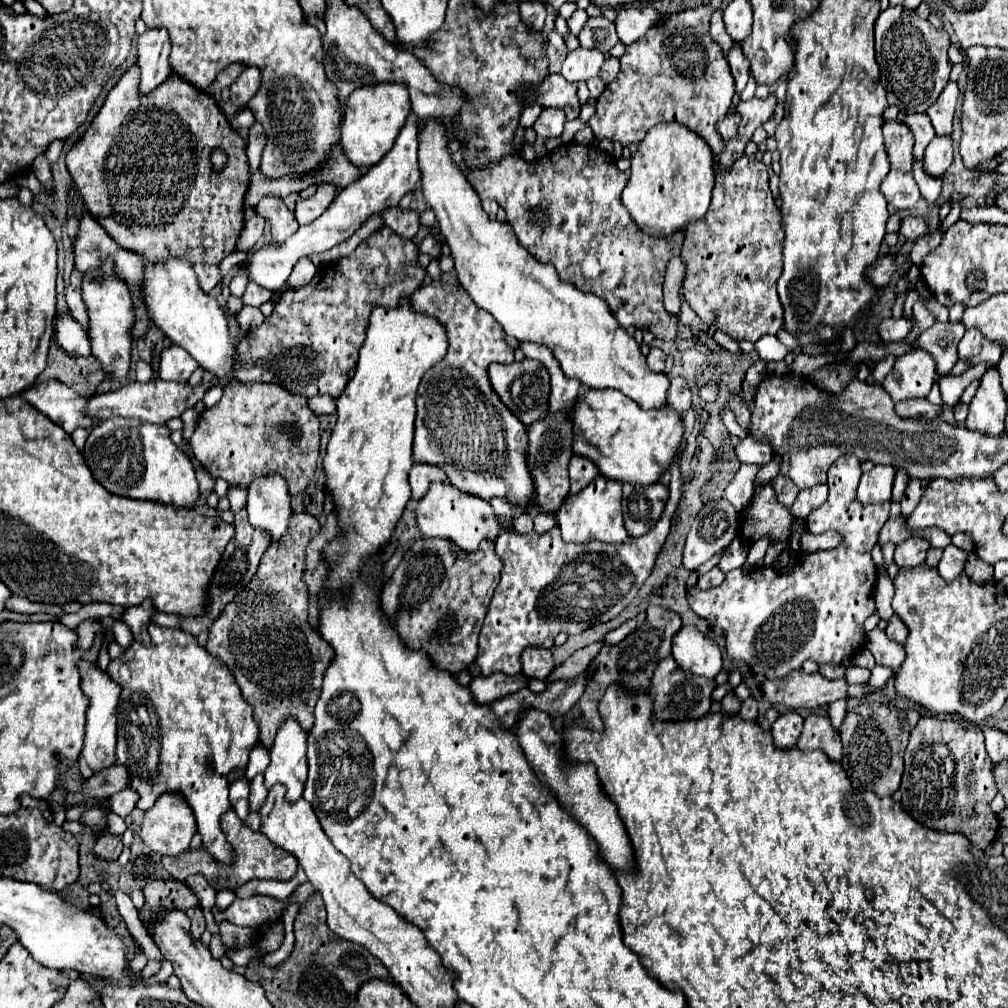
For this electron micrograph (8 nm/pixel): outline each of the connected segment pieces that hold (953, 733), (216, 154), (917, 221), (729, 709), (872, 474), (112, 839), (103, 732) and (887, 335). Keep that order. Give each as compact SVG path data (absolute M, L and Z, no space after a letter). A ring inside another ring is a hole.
M921 716L911 730L905 752L901 794L905 812L927 828L961 832L981 850L997 838L999 820L989 806L997 794L997 786L993 782L991 758L985 750L979 726L963 726L957 720Z
M215 148L211 152L211 166L213 166L213 170L221 172L225 168L225 164L227 164L227 154L221 148Z
M905 216L903 222L901 222L899 234L903 234L905 240L913 242L913 240L917 240L919 236L927 234L927 230L929 230L929 226L927 226L927 222L925 222L923 218L919 218L919 216Z
M729 692L729 694L721 700L721 706L723 706L723 712L725 712L725 714L737 714L737 712L739 712L739 706L741 706L741 700L735 696L735 692Z
M877 464L873 470L863 472L859 488L857 488L859 502L871 504L871 502L891 500L893 476L895 476L895 468L893 466L883 466L883 464Z
M103 834L97 838L95 846L93 846L93 854L101 860L107 860L107 862L115 862L119 858L123 850L123 844L121 844L121 838L115 836L115 834Z
M79 660L77 662L81 672L81 690L91 700L87 708L87 724L85 724L85 746L83 746L83 758L89 764L91 770L103 770L115 764L115 740L117 740L117 702L119 702L119 684L111 680L109 674L105 674L97 662Z
M887 318L877 326L877 334L881 336L883 342L899 342L907 336L911 326L913 326L913 322L907 318L899 318L899 320Z

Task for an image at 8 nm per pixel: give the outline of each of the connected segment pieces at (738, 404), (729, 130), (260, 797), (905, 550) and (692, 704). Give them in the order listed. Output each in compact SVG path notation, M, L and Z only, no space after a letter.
M739 394L732 396L727 406L734 412L738 424L746 430L751 422L751 413L741 396Z
M729 112L729 114L717 124L717 130L719 130L719 134L721 134L723 140L729 140L729 138L733 138L733 136L737 134L737 126L739 126L739 116L733 114L733 112Z
M260 773L256 775L251 782L251 793L249 797L251 811L259 811L268 792L264 786L264 774Z
M909 538L901 544L897 544L895 550L895 564L899 568L907 566L919 566L925 562L925 554L931 548L931 544L925 538Z
M667 656L663 662L659 662L655 670L655 678L651 682L649 694L655 698L655 714L659 720L689 720L689 718L701 718L709 712L711 706L711 692L715 690L717 682L709 678L699 678L697 674L687 674L685 670L679 670L677 662Z

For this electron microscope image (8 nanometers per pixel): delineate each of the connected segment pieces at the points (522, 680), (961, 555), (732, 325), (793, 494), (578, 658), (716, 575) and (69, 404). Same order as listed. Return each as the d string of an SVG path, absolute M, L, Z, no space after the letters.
M491 674L491 676L477 676L471 680L469 688L479 704L491 704L499 698L505 698L507 694L513 694L527 686L525 674Z
M949 544L943 552L943 558L939 562L939 574L951 582L955 580L961 572L963 572L963 566L965 566L965 558L967 558L967 552L955 548L953 544Z
M743 156L739 158L739 162L733 164L727 174L717 178L717 184L713 188L713 202L705 218L691 222L685 228L685 242L681 250L681 258L687 266L683 280L685 300L691 304L691 308L703 322L719 326L719 330L727 332L733 340L777 334L783 328L783 308L775 288L783 268L781 248L781 214L769 190L767 166L763 162L757 162L755 158Z
M785 476L773 478L773 480L771 480L771 486L773 486L775 494L777 494L777 502L781 502L781 504L787 506L787 508L795 502L795 498L797 498L797 494L799 494L799 488L797 488L789 478L785 478Z
M593 642L581 650L577 650L575 654L571 654L557 670L553 670L553 674L547 678L547 682L553 682L553 680L571 680L571 678L577 678L585 668L587 664L595 658L595 654L599 654L601 646L605 642Z
M711 568L709 572L705 572L705 574L699 576L697 586L699 586L701 590L705 590L705 588L713 588L713 586L717 586L723 578L725 578L725 574L723 574L719 568Z
M51 380L41 382L37 386L31 386L23 392L23 398L39 412L43 412L51 422L57 422L67 434L71 434L77 428L91 430L97 422L91 422L87 418L85 406L89 402L89 396L79 396L69 386Z

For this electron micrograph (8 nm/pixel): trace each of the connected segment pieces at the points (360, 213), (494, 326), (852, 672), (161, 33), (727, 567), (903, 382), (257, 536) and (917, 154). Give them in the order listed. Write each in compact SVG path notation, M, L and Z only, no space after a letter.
M409 114L405 126L401 128L401 132L397 136L397 142L395 142L393 150L389 150L383 156L383 162L375 164L357 182L353 182L347 188L343 188L341 192L337 192L331 206L315 222L311 222L307 226L301 226L293 236L289 236L283 242L283 246L275 246L275 242L269 242L269 244L263 244L259 250L255 250L247 258L247 262L245 262L247 280L251 280L251 282L255 282L261 288L267 288L271 292L279 290L287 282L293 266L303 256L311 256L311 254L331 250L333 246L351 238L353 232L369 216L381 214L383 210L387 210L387 206L397 206L399 200L417 186L419 178L421 178L421 170L419 170L419 160L417 160L417 116Z
M455 270L441 274L433 284L421 286L409 298L411 308L415 312L425 312L433 316L447 334L447 354L441 362L437 362L427 374L417 390L417 418L415 418L415 444L413 444L413 458L417 462L427 462L439 466L447 472L449 482L469 494L475 494L483 500L493 496L507 498L509 504L527 508L533 502L533 482L527 470L527 428L503 406L501 412L501 398L495 394L487 368L491 362L511 364L513 362L513 348L505 342L503 330L499 330L499 322L491 318L485 310L479 310L475 302L471 302L469 294L459 286L459 278L455 278Z
M851 666L851 668L847 668L847 674L845 674L845 678L847 678L847 682L849 684L865 684L867 680L869 680L869 670L867 668L859 668L859 666Z
M147 30L137 38L139 60L137 66L141 70L139 92L149 94L161 82L165 82L173 68L169 64L169 34L167 30Z
M735 538L735 542L731 542L731 546L723 552L721 562L719 562L719 568L725 574L731 572L733 568L741 568L745 564L747 552L749 552L749 542L743 542L741 538Z
M919 348L897 358L893 370L881 382L893 402L907 398L925 398L937 378L933 358Z
M245 508L235 514L233 528L235 528L235 536L227 544L227 548L223 552L223 558L221 558L221 564L219 564L219 568L213 576L211 586L209 586L209 614L205 614L201 618L181 618L183 620L183 630L191 632L193 636L197 636L201 630L209 628L213 624L213 620L221 614L221 610L235 598L235 594L239 590L237 582L249 582L255 576L259 560L261 560L263 552L267 550L267 546L271 544L271 538L267 538L267 534L263 534L263 530L253 530L253 526L247 520L247 510Z
M911 114L911 116L907 116L905 124L911 128L914 135L914 159L921 160L925 148L935 138L935 130L931 126L931 120L927 118L927 114Z

